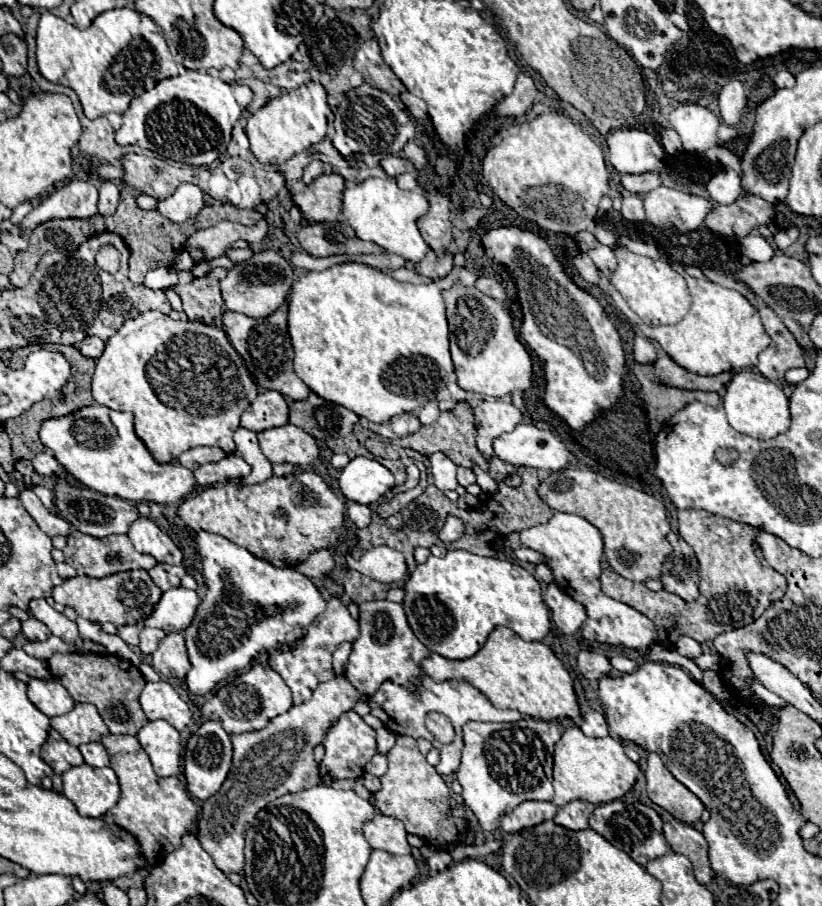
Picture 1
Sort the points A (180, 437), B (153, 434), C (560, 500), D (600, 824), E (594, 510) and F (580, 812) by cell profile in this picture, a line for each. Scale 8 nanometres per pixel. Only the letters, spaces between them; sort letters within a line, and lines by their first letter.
A B
C E
D
F

